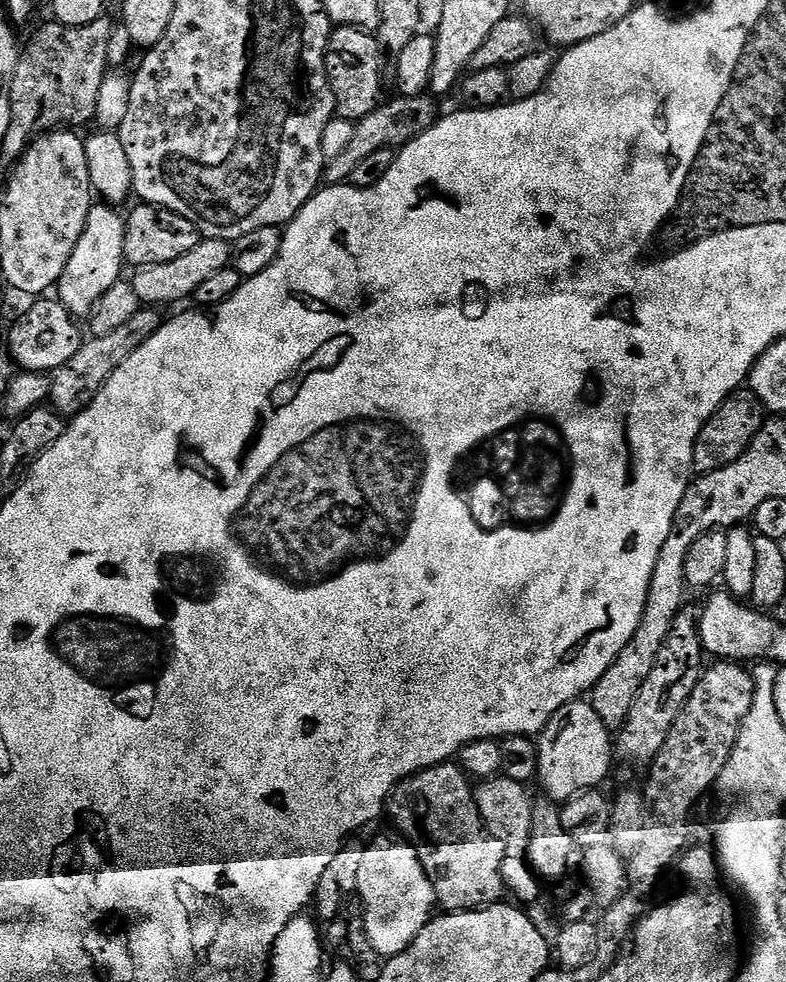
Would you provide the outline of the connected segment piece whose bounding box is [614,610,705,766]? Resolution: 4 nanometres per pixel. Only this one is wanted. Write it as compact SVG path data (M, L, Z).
M682 610L674 618L674 626L670 626L670 634L666 634L666 642L662 642L662 650L658 650L658 658L654 658L654 670L650 670L646 682L642 682L642 690L638 690L638 698L634 698L634 706L630 706L628 720L615 737L615 755L619 759L621 756L628 764L651 765L658 750L662 750L666 742L666 734L670 734L682 706L690 698L694 686L700 681L702 671L700 656L705 655L705 650L700 645L697 613L688 611Z

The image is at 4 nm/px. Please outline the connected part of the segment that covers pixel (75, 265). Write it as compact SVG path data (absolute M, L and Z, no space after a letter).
M100 202L92 207L86 218L86 230L82 230L82 238L78 238L78 246L75 246L62 276L54 288L55 295L60 303L66 306L66 310L77 318L91 317L96 304L122 278L120 272L126 268L124 258L124 229L126 220L123 215L119 216L115 207Z

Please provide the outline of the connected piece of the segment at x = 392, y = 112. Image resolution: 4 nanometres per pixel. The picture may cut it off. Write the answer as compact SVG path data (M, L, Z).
M397 95L395 99L385 99L376 105L374 111L366 114L366 118L355 121L354 138L346 145L346 150L342 150L342 154L338 154L338 158L327 161L323 179L325 185L335 186L351 181L356 167L366 158L370 158L370 154L378 154L378 150L383 148L393 150L403 148L405 144L418 138L426 130L430 130L430 126L434 126L442 115L442 109L436 105L439 103L431 95Z

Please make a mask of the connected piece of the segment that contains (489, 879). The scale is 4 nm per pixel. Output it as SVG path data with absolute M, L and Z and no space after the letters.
M459 763L436 764L401 780L386 805L386 816L396 823L399 835L416 849L434 888L437 905L445 913L486 908L501 903L506 896L502 882L506 846L489 834L476 805L473 785L468 783L470 777Z

